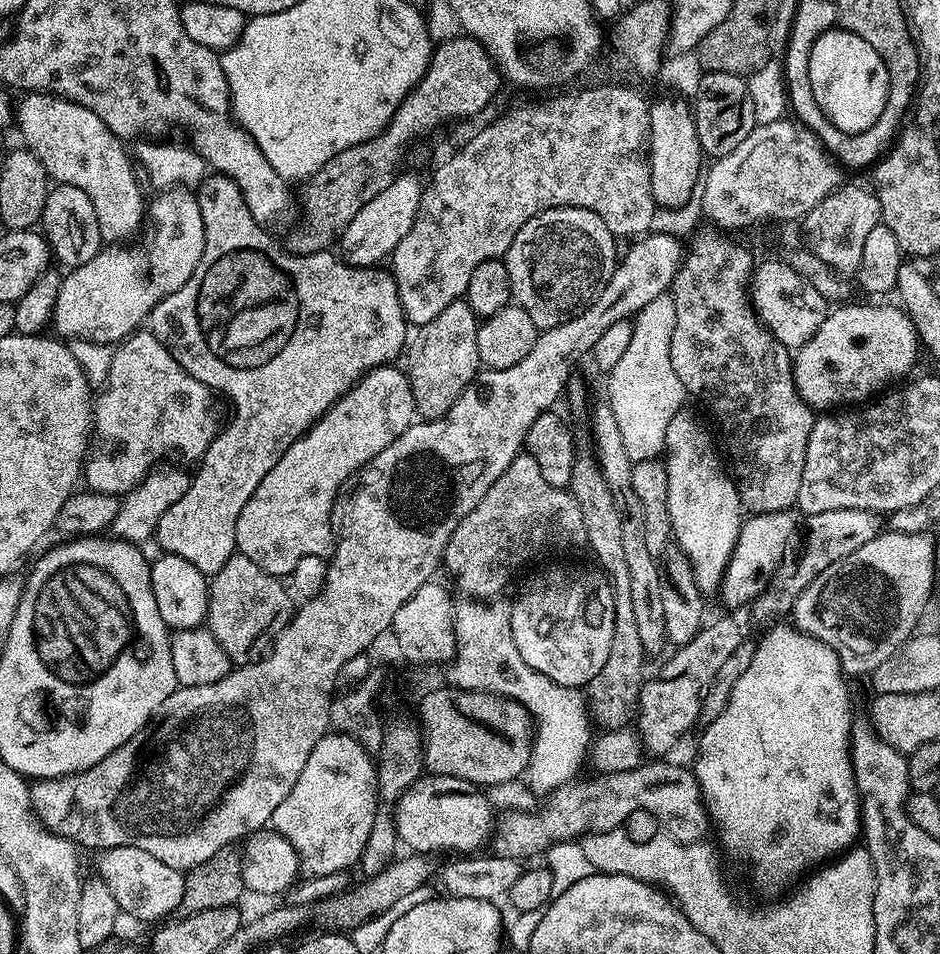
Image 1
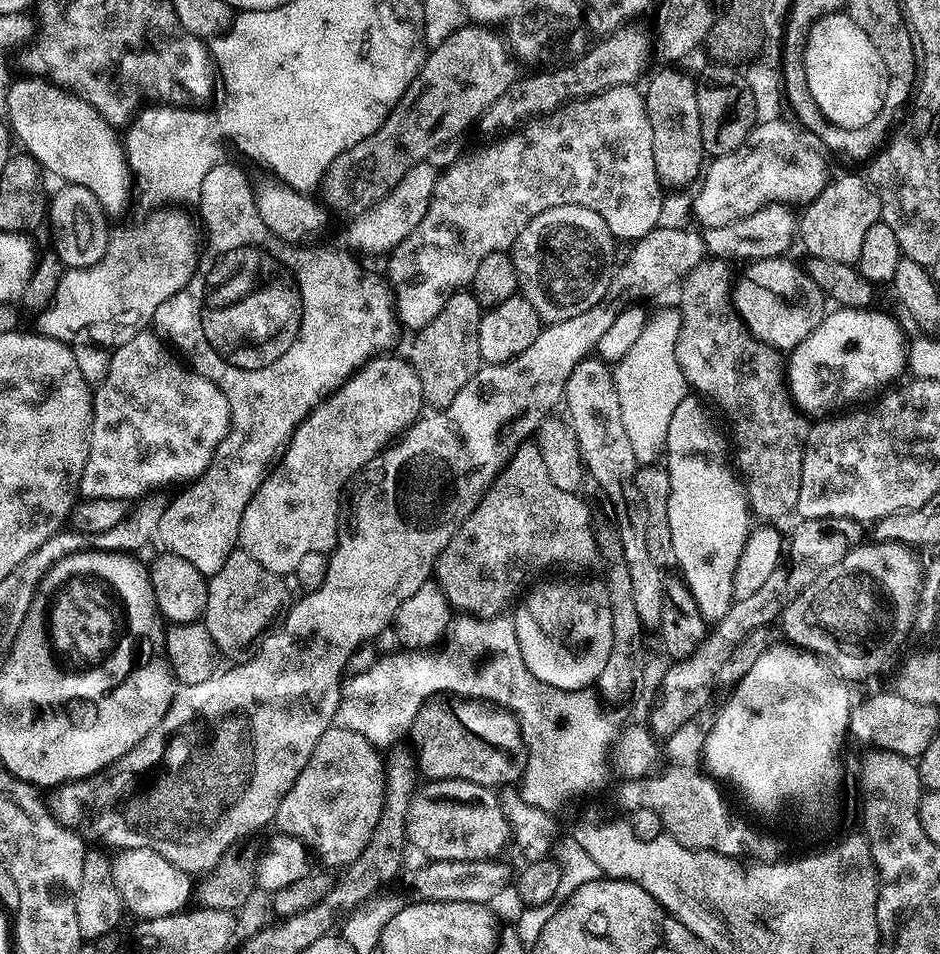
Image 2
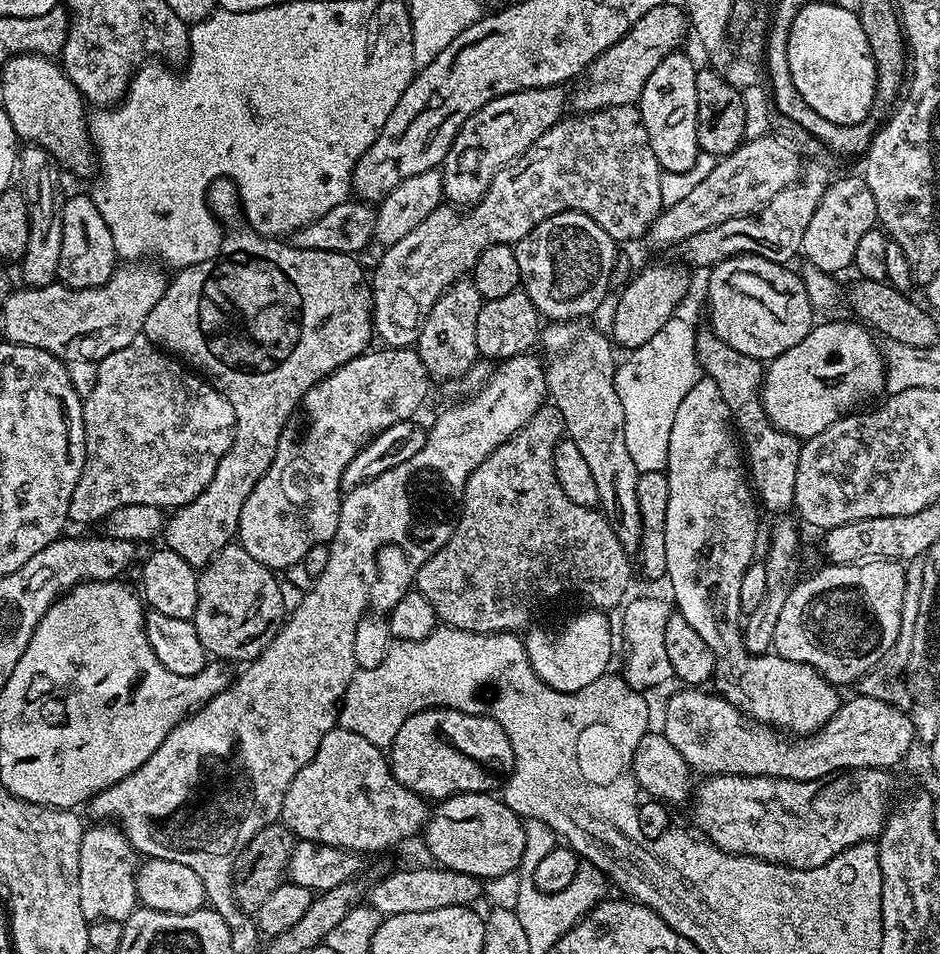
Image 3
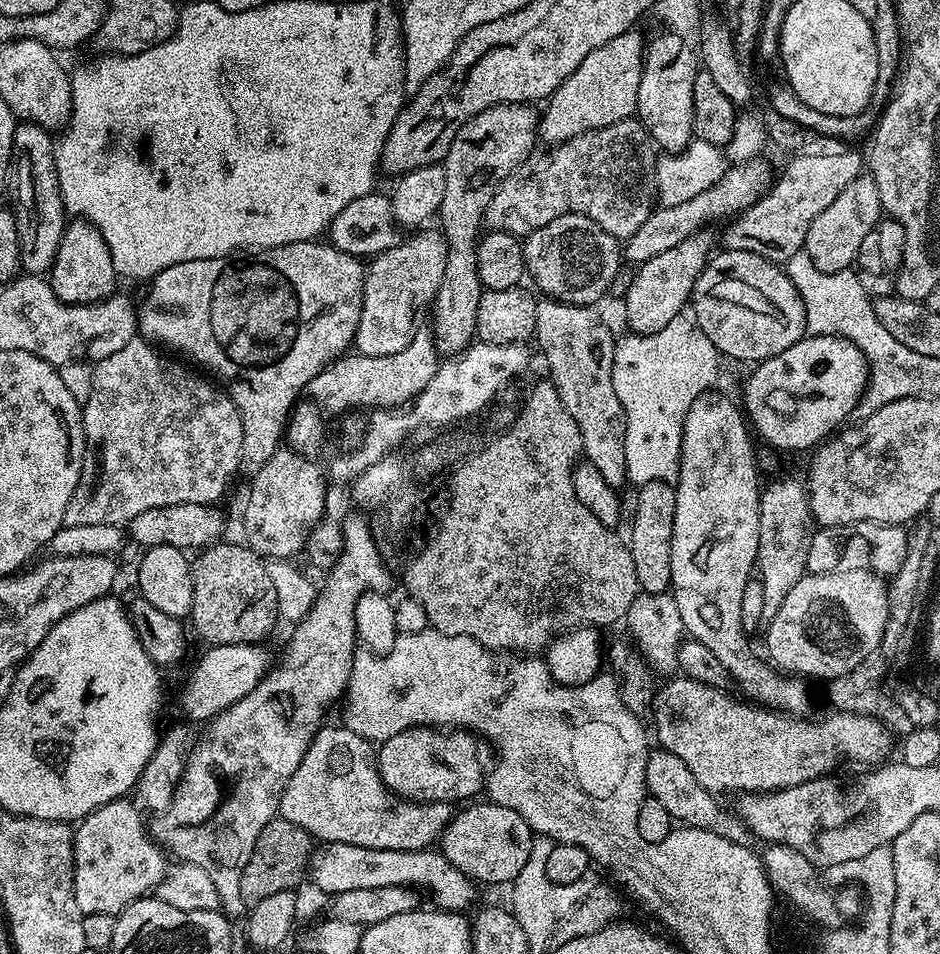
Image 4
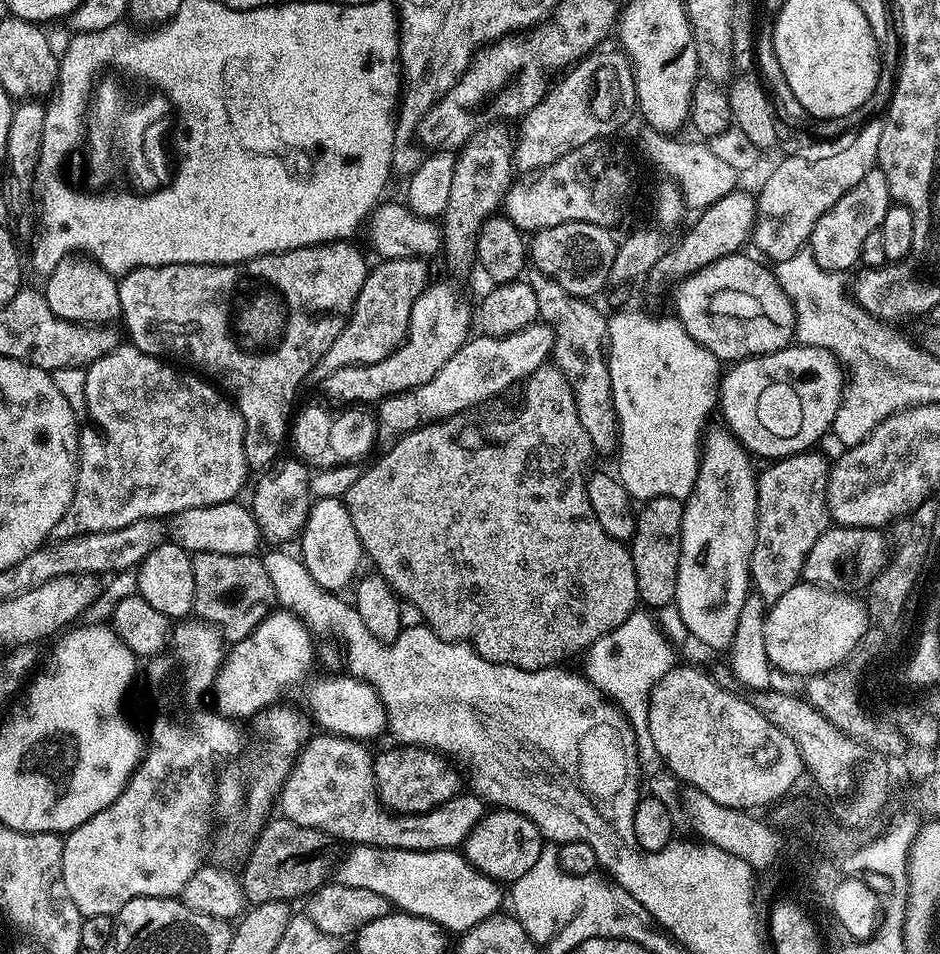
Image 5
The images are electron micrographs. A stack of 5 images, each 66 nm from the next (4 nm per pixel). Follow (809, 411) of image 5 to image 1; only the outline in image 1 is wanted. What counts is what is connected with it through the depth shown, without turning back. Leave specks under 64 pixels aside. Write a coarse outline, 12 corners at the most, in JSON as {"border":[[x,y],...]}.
{"border":[[895,303],[833,307],[795,353],[814,410],[867,401],[916,364]]}

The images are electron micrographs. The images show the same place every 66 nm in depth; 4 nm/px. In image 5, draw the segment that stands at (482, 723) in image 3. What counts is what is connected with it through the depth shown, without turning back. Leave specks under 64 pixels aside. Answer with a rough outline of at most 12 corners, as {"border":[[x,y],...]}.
{"border":[[423,746],[376,752],[384,807],[405,816],[461,795],[447,755]]}

